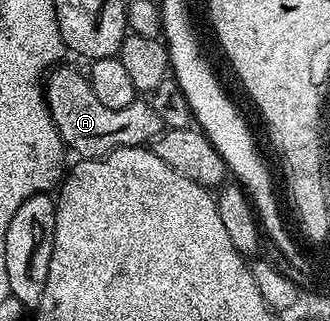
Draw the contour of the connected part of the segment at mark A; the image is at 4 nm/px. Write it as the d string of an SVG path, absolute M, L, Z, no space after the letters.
M62 64L54 68L43 82L45 102L66 150L73 149L81 159L102 157L123 147L149 147L165 132L163 119L155 111L152 100L138 99L127 107L103 107L84 72Z

